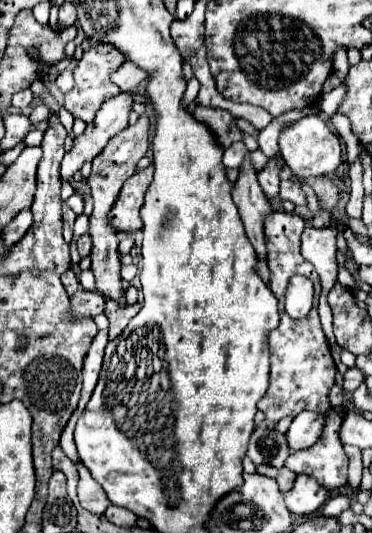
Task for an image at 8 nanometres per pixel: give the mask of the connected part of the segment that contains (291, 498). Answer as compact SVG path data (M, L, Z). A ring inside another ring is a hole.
M301 474L297 476L293 490L285 494L285 504L293 514L313 514L327 502L329 494L331 492L315 478Z

